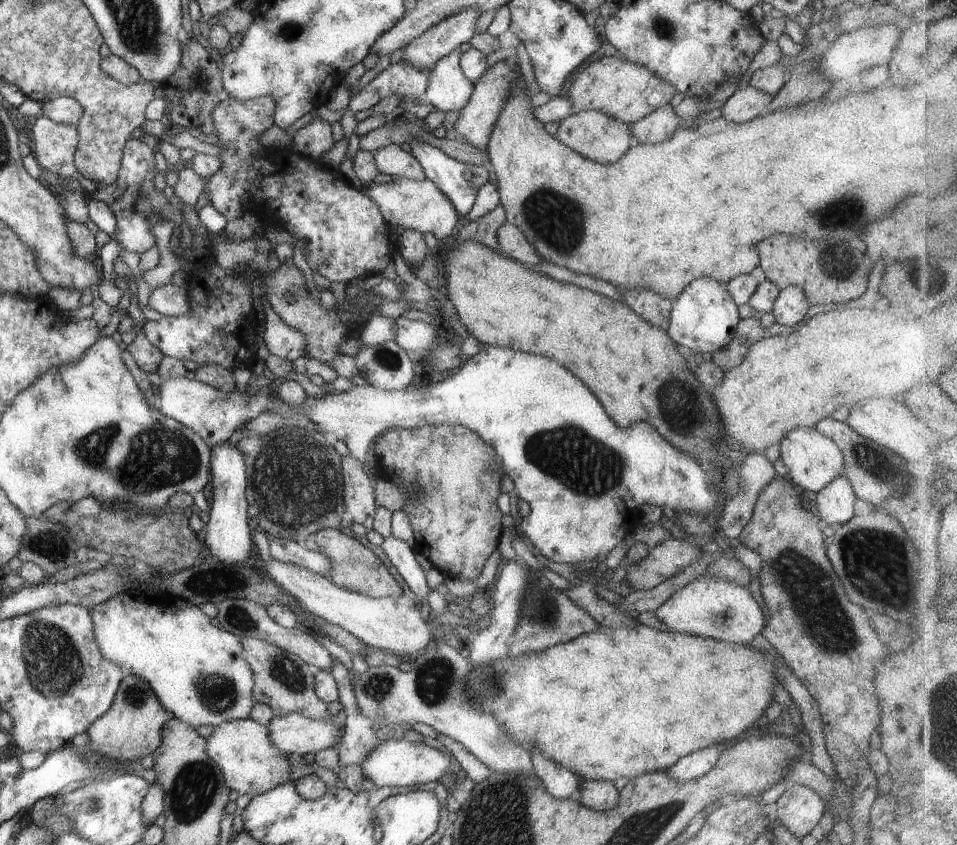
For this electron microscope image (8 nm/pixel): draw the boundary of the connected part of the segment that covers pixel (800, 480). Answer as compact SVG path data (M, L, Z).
M796 427L792 429L780 442L782 460L788 468L788 478L798 489L808 490L810 495L821 491L834 477L843 474L844 457L840 447L827 436L813 427Z

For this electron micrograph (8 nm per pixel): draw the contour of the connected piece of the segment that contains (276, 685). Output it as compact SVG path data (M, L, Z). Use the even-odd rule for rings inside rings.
M254 637L239 639L243 646L243 657L254 673L253 699L256 703L270 705L276 717L290 713L300 713L311 719L334 717L328 712L328 704L316 696L314 690L314 675L319 669L269 642Z

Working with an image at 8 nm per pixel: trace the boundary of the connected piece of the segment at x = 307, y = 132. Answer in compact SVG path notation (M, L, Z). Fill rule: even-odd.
M316 117L293 135L292 150L316 161L320 160L322 154L329 151L333 144L332 124Z

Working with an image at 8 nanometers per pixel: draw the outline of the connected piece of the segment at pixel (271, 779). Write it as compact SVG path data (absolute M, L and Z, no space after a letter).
M250 717L231 720L215 727L207 738L206 752L219 766L225 785L240 795L249 794L254 798L288 781L292 782L289 757L272 742L269 728Z

